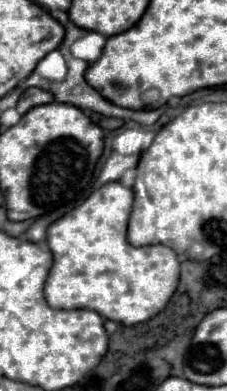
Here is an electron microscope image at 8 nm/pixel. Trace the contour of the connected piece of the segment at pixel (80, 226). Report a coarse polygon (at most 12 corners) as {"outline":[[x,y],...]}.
{"outline":[[107,182],[47,230],[51,308],[135,326],[179,284],[177,254],[127,242]]}

